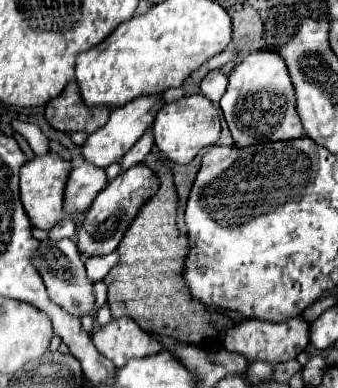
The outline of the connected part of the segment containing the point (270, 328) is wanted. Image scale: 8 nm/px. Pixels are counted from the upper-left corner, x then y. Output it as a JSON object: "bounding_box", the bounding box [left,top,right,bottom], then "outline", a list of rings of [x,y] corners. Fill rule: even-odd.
{"bounding_box":[224,318,310,362],"outline":[[[288,318],[288,322],[264,322],[264,320],[242,320],[238,324],[234,324],[234,328],[228,330],[226,338],[224,338],[224,348],[236,354],[246,356],[246,360],[258,362],[288,362],[292,358],[296,358],[310,342],[310,332],[308,332],[310,324],[302,318]]]}

